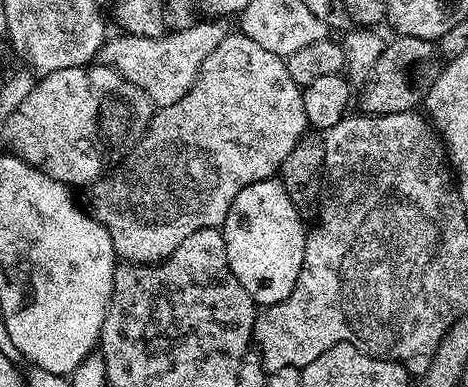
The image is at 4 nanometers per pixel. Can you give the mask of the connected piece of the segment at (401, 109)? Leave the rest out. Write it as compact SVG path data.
M395 36L393 40L386 41L385 51L380 55L376 67L370 72L366 84L361 86L363 114L409 113L417 110L423 104L426 90L430 88L430 82L436 76L440 54L435 42L399 36Z

